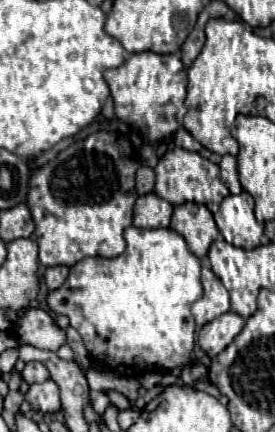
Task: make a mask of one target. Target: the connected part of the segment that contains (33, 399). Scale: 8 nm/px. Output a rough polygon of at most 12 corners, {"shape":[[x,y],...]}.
{"shape":[[32,383],[24,399],[34,413],[60,413],[58,385]]}

